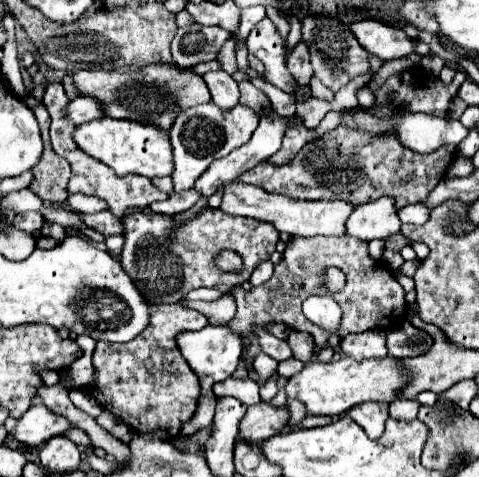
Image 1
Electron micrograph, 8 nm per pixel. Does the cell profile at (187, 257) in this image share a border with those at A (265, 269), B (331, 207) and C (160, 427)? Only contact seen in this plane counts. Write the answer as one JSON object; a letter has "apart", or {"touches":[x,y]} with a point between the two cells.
{"A":{"touches":[256,267]},"B":{"touches":[251,218]},"C":{"touches":[165,303]}}

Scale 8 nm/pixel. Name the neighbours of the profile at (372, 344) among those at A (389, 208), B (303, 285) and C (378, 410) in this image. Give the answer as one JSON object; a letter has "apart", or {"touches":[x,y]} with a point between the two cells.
{"A":"apart","B":{"touches":[364,331]},"C":"apart"}

